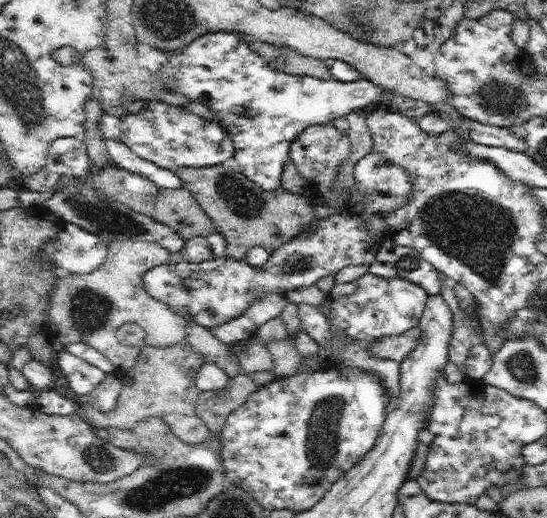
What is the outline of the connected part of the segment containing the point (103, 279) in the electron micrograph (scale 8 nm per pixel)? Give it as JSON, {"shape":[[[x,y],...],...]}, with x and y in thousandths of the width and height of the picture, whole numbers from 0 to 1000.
{"shape":[[[247,463],[201,467],[196,473],[192,506],[181,517],[174,517],[170,525],[159,529],[130,527],[122,535],[104,537],[104,548],[93,556],[93,575],[90,575],[90,595],[86,595],[88,622],[95,625],[104,654],[119,668],[137,660],[154,660],[192,685],[207,701],[208,710],[227,716],[238,712],[258,683],[258,670],[234,668],[214,658],[210,645],[229,622],[241,622],[261,633],[265,639],[263,658],[269,668],[294,672],[331,662],[340,653],[338,616],[320,604],[305,585],[276,573],[261,554],[261,529],[283,514],[302,510],[309,492],[311,486],[287,467]]]}

